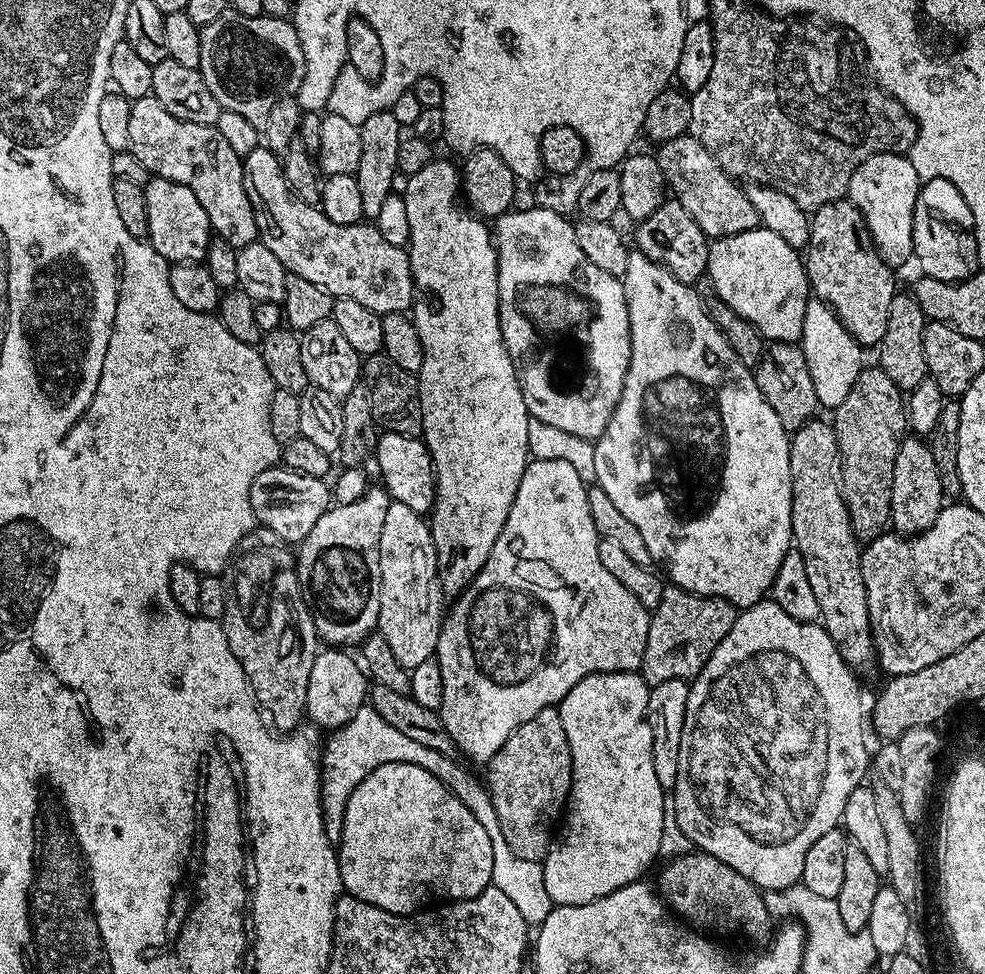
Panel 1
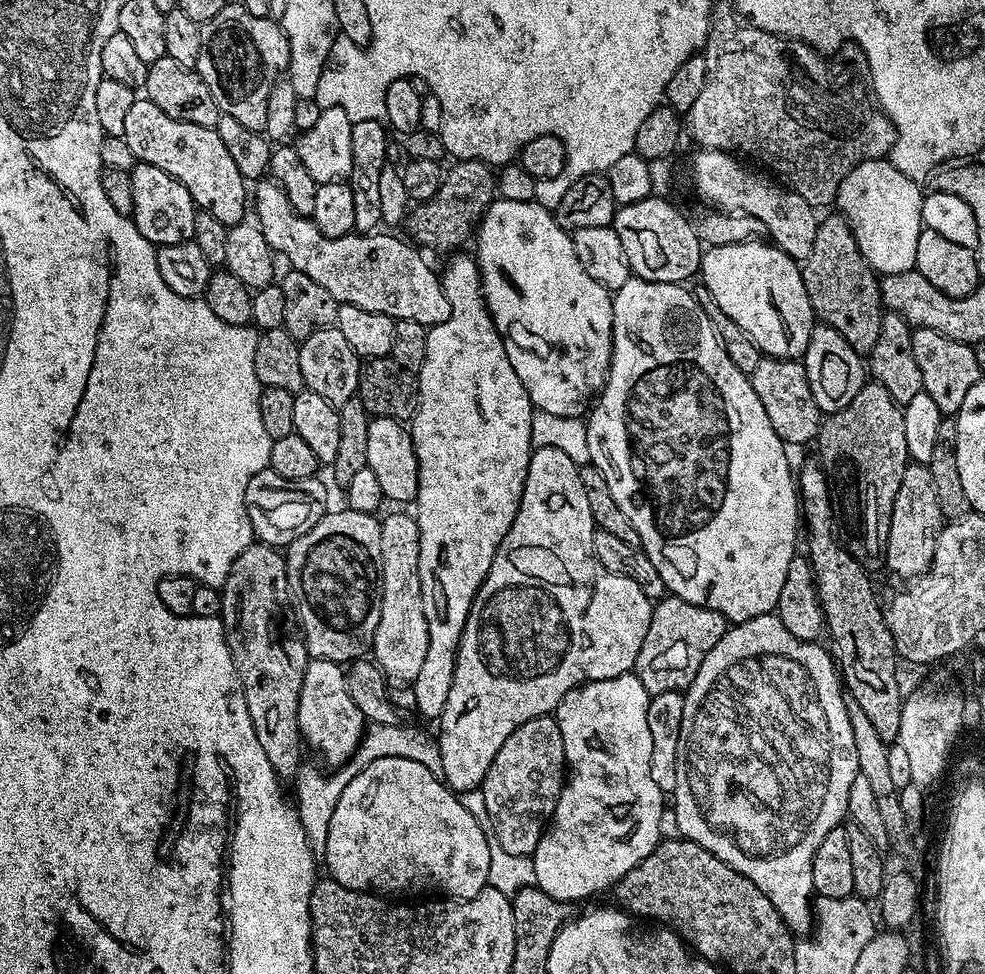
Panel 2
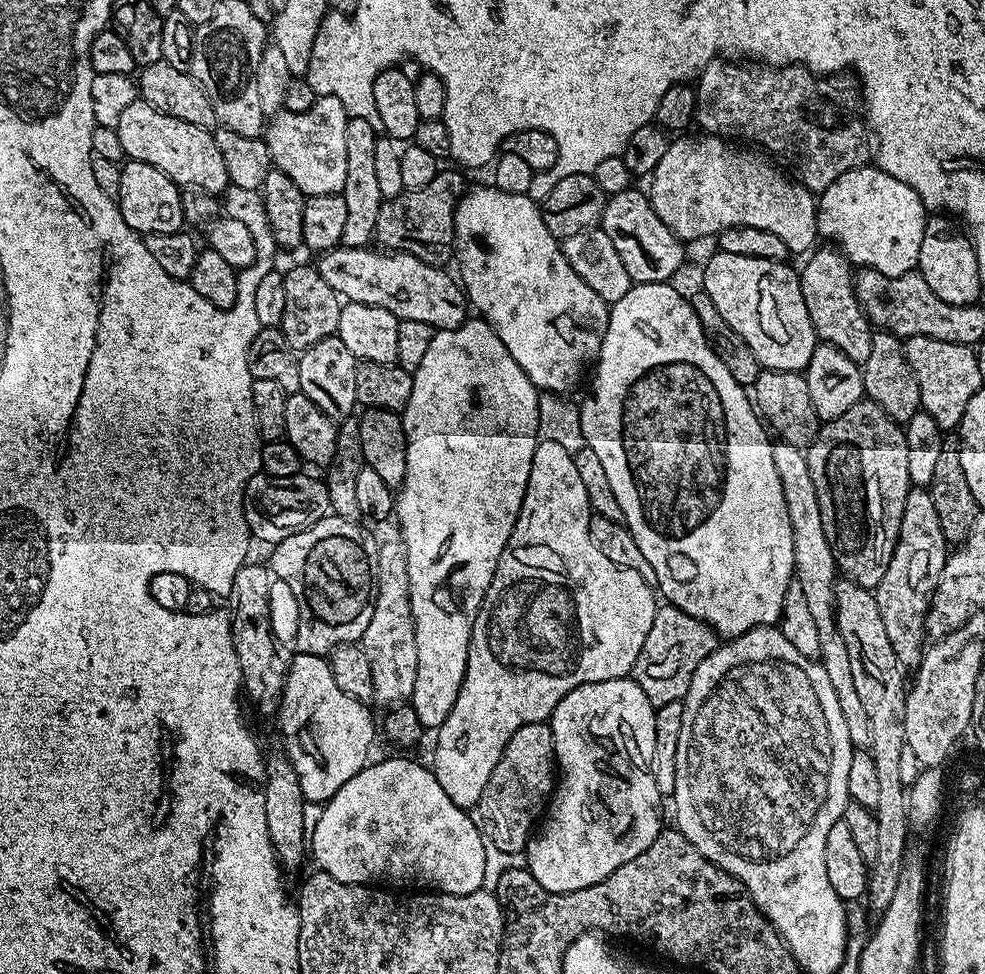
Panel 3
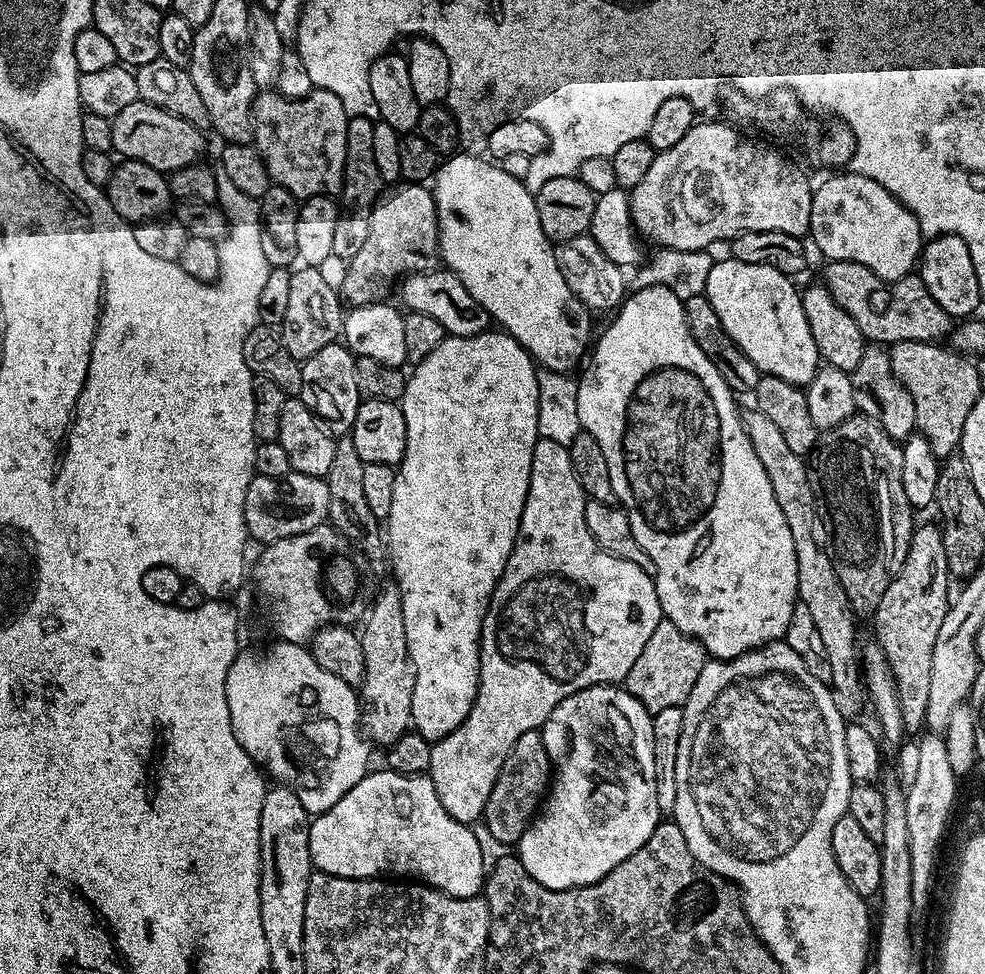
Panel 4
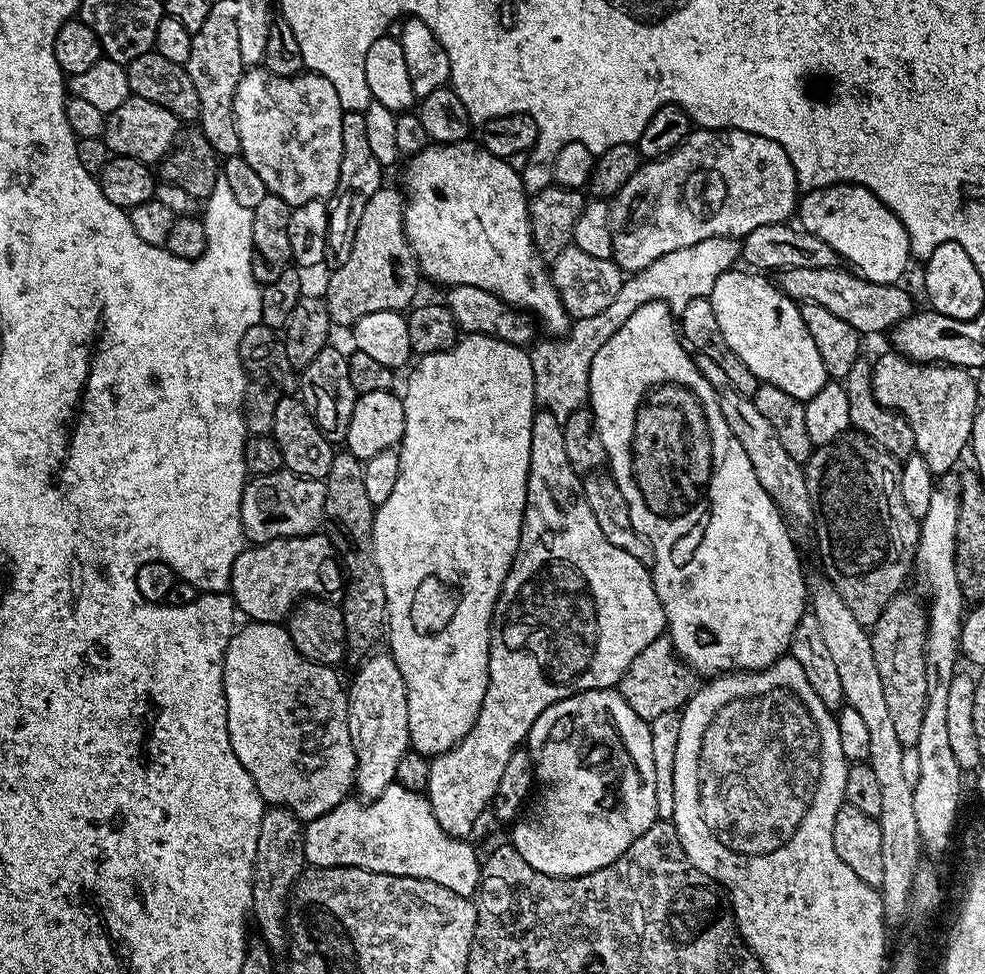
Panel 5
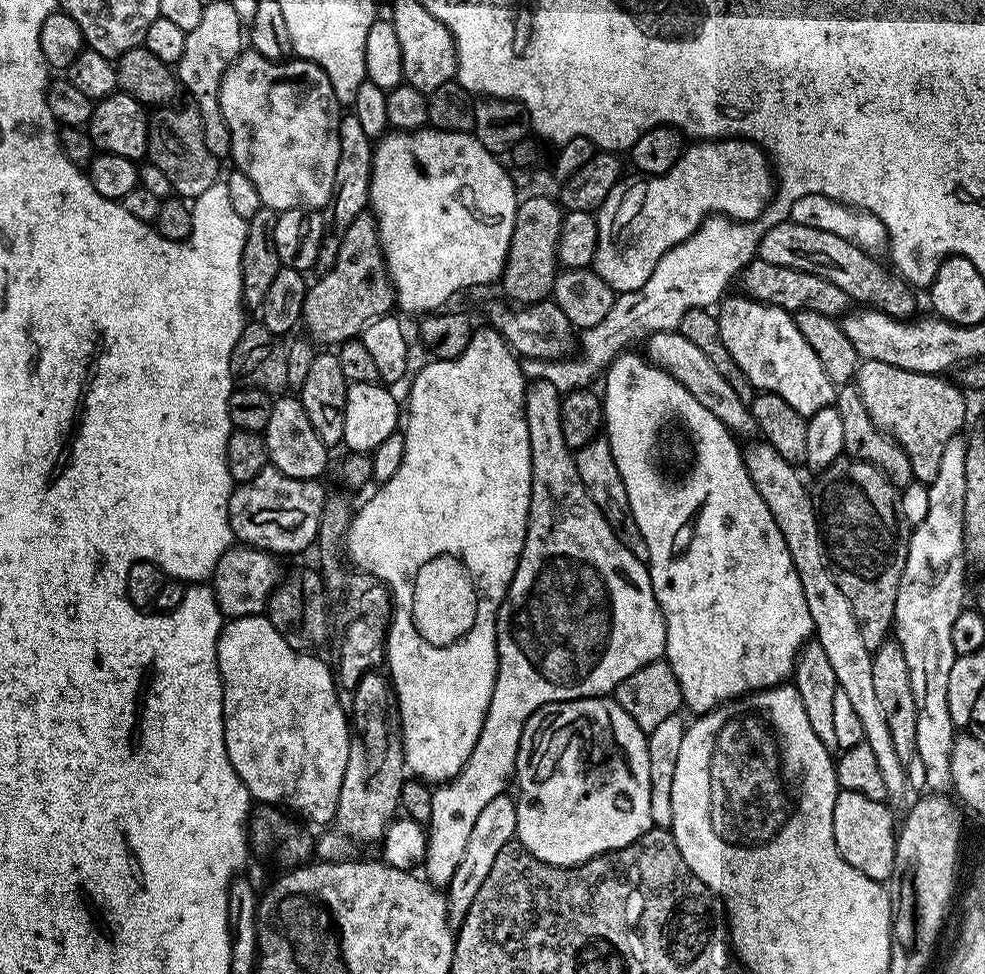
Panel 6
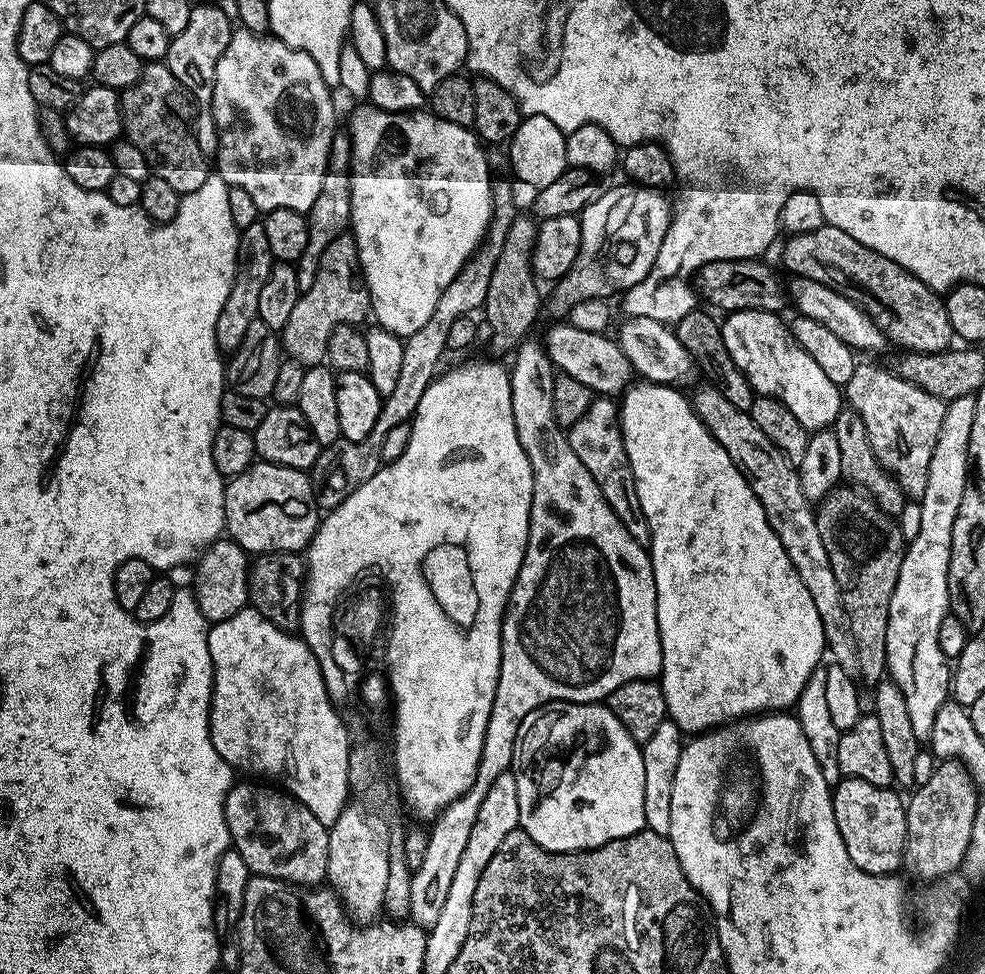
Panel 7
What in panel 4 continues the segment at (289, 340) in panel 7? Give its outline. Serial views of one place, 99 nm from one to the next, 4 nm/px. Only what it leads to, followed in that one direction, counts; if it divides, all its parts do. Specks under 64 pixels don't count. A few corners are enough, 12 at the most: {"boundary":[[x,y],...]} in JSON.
{"boundary":[[396,182],[372,203],[368,233],[338,292],[385,299],[384,284],[438,268],[436,199]]}

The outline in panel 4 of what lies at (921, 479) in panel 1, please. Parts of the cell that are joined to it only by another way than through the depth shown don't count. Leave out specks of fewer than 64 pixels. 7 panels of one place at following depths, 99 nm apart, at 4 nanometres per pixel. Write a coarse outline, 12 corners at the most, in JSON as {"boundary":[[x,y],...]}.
{"boundary":[[913,527],[874,613],[908,734],[926,724],[950,603],[946,546]]}

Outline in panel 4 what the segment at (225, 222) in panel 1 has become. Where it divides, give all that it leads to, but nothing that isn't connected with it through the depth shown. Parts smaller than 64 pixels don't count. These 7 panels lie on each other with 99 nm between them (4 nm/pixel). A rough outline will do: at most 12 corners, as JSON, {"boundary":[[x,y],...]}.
{"boundary":[[142,99],[111,117],[112,152],[165,174],[201,159],[205,133]]}

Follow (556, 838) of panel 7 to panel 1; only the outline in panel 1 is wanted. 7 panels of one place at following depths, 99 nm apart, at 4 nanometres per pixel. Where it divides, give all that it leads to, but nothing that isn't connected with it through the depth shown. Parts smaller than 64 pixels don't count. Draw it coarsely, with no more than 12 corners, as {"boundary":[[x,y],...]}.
{"boundary":[[582,678],[558,705],[572,789],[544,859],[553,905],[660,856],[649,685]]}

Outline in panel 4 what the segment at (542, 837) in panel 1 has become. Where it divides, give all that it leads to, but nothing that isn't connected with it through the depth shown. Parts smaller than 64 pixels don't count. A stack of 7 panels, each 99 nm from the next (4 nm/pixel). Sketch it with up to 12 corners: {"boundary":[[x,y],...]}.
{"boundary":[[539,731],[514,742],[486,798],[483,831],[519,845],[549,791]]}

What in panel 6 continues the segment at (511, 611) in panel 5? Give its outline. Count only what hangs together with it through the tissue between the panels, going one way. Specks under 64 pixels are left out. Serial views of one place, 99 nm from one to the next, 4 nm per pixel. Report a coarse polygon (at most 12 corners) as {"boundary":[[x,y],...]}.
{"boundary":[[524,390],[526,542],[496,681],[432,793],[441,890],[505,795],[526,722],[664,656],[664,615],[578,478],[562,393]]}

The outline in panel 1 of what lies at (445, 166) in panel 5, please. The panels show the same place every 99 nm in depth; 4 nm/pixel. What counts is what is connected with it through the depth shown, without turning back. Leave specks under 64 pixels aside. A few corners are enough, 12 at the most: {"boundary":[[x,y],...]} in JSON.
{"boundary":[[567,215],[495,217],[529,417],[594,442],[630,366],[621,277]]}

